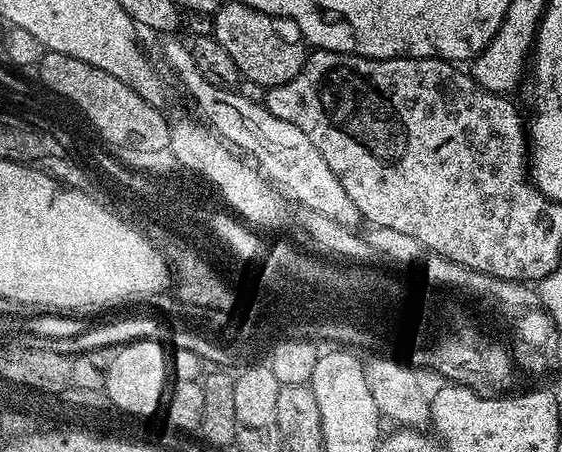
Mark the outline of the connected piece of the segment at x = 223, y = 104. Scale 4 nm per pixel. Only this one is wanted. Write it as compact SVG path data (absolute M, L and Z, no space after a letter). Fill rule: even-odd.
M167 36L162 39L163 56L197 104L204 116L202 119L210 129L238 151L247 152L255 160L253 162L262 175L276 187L281 186L287 190L299 202L300 207L319 212L344 228L356 229L357 224L362 223L358 207L348 197L347 190L344 190L326 159L312 145L311 138L299 126L276 118L262 103L243 98L237 90L217 87L207 82L195 63L190 45L177 38L179 37Z

